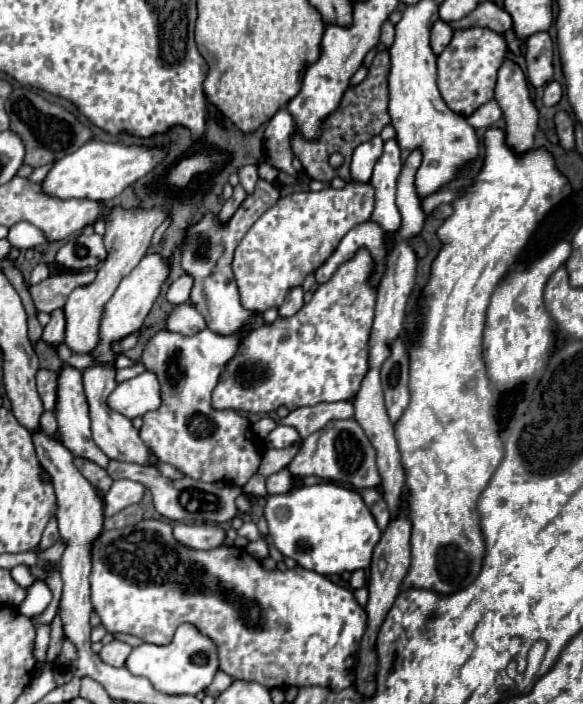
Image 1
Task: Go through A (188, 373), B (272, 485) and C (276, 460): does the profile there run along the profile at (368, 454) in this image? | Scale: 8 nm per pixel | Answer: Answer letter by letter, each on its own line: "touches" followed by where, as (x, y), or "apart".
A: apart
B: touches (291, 473)
C: touches (294, 455)

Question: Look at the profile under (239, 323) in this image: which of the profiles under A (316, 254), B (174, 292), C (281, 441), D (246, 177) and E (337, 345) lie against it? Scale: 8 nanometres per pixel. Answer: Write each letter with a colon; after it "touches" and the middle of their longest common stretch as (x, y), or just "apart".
A: touches (232, 259)
B: touches (192, 287)
C: apart
D: touches (254, 189)
E: touches (250, 331)

